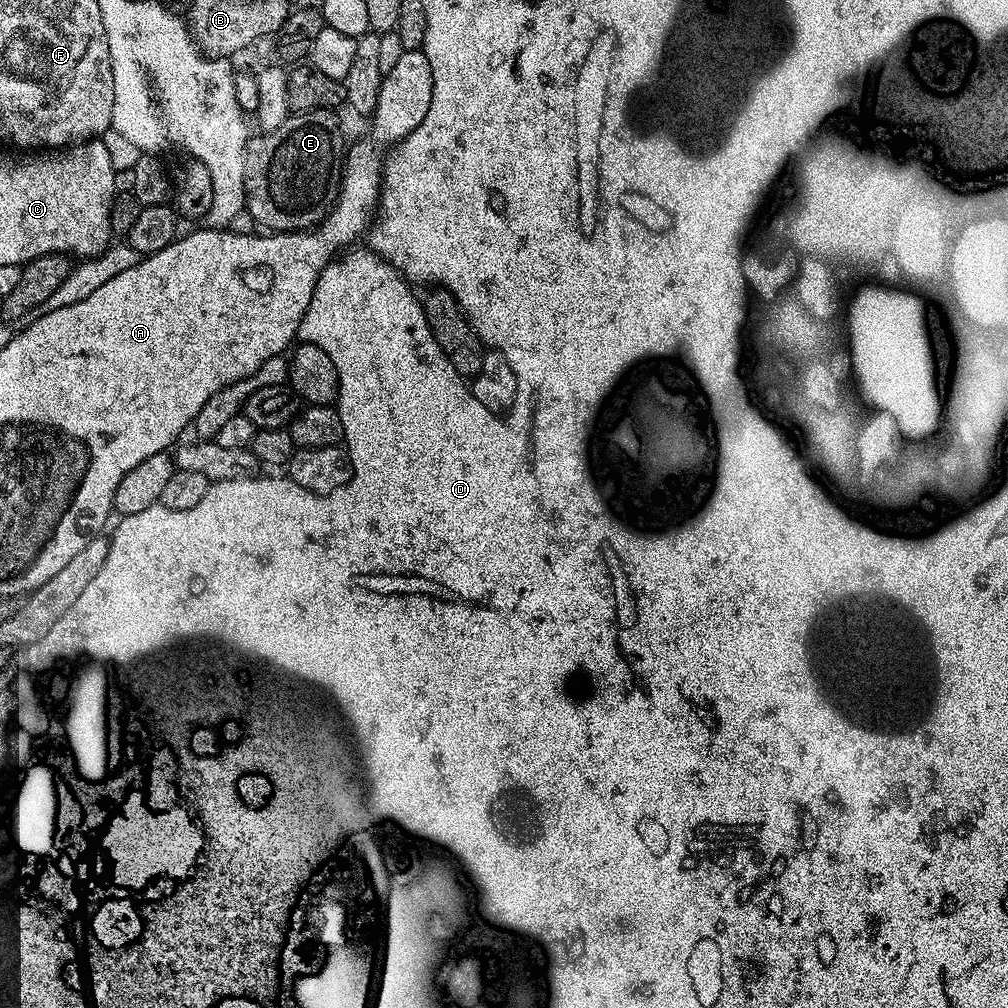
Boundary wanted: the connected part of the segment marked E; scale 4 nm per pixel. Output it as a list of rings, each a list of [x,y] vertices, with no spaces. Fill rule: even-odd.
[[[319,108],[313,112],[297,112],[289,115],[286,122],[282,122],[282,126],[278,126],[278,130],[273,132],[260,132],[253,135],[248,142],[248,149],[244,155],[244,206],[247,212],[252,216],[253,225],[262,227],[264,230],[272,232],[299,232],[301,230],[311,230],[316,227],[320,221],[328,216],[329,210],[336,205],[336,199],[340,193],[340,182],[344,179],[344,157],[346,155],[346,143],[344,144],[344,132],[340,129],[340,120],[336,117],[335,111]]]

